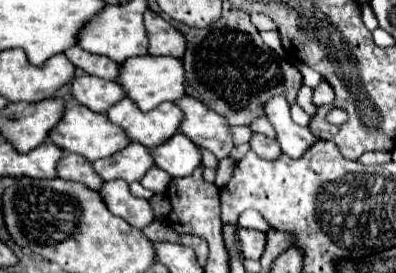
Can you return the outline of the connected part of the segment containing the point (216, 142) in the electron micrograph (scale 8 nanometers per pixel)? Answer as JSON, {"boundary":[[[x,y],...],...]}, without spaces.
{"boundary":[[[183,95],[179,101],[173,103],[183,111],[179,133],[195,141],[195,145],[213,151],[217,159],[229,157],[233,145],[231,145],[229,125],[227,121],[223,121],[223,117],[207,109],[201,101],[195,101],[193,97],[187,95]]]}

